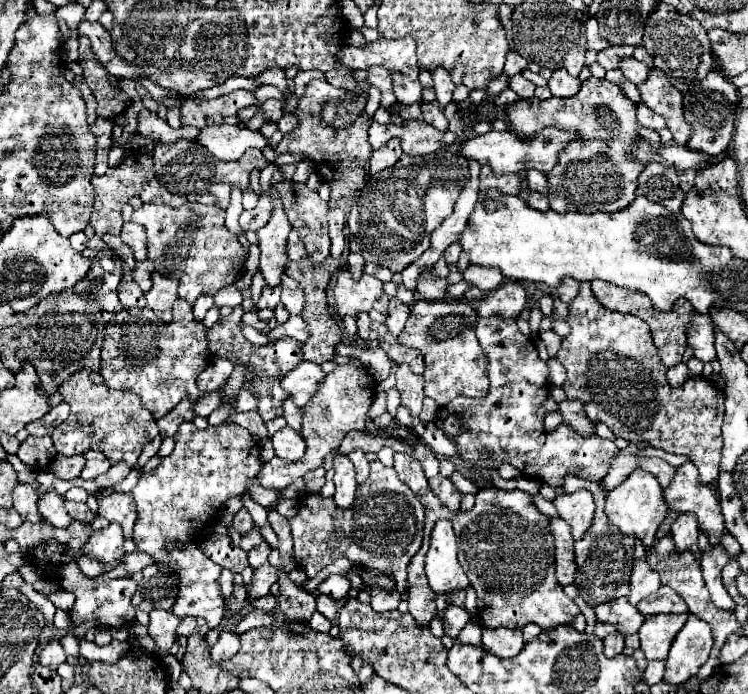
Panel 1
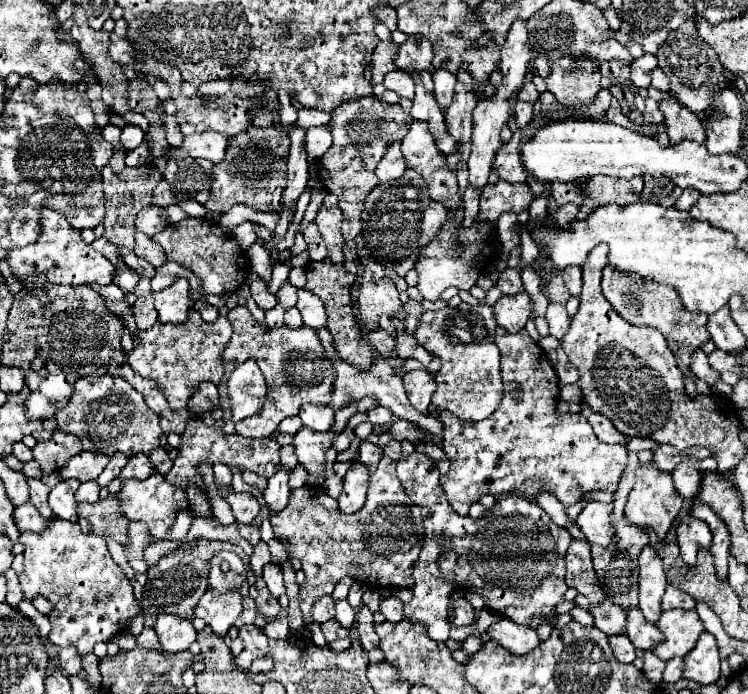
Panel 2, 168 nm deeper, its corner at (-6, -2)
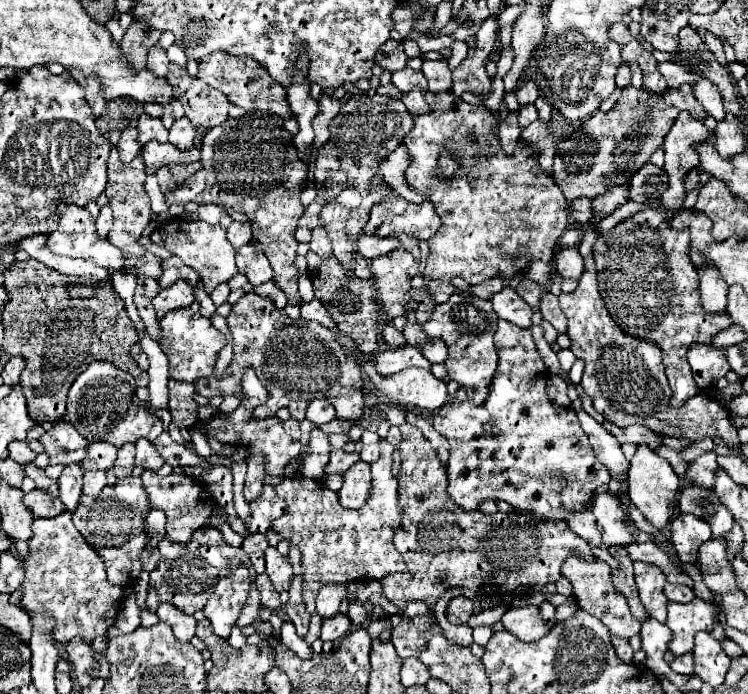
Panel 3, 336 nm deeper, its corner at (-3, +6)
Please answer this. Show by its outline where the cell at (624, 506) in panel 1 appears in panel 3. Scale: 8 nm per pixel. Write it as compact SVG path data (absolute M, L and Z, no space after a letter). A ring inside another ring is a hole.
M643 444L637 446L637 452L631 458L631 468L629 468L629 496L631 502L641 510L641 514L651 522L655 528L663 528L673 512L675 512L675 496L679 492L679 476L675 474L673 466L657 456L651 448L645 448Z

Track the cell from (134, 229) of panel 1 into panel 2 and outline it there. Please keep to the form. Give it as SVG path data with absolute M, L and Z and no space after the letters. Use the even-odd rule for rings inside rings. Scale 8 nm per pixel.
M136 232L136 246L134 246L134 254L148 260L154 268L162 266L166 262L164 250L160 248L160 244L156 244L150 236L146 236L144 232Z

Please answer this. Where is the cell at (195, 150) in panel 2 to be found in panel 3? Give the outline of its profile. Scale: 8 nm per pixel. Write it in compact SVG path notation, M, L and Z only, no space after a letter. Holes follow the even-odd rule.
M151 140L151 142L147 142L147 148L143 148L143 162L147 166L147 174L157 172L161 166L167 166L173 162L187 162L189 164L195 160L201 160L201 150L197 146L183 152L177 146L173 146L171 142L161 144L157 140Z

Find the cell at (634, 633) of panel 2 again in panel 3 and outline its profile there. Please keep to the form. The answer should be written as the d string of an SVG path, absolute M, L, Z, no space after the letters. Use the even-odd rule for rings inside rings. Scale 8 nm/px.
M645 618L641 622L641 648L645 650L647 654L647 660L645 660L645 666L657 674L657 676L665 676L669 678L671 674L671 668L669 664L663 660L663 654L667 652L667 642L671 640L671 632L665 624L657 622L655 618Z

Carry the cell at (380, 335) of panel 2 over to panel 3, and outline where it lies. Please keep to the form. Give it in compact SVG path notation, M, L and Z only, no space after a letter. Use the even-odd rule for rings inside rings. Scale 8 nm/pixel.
M385 324L383 326L383 342L389 346L389 348L399 348L399 346L405 346L405 338L403 338L403 332L399 332L393 324Z

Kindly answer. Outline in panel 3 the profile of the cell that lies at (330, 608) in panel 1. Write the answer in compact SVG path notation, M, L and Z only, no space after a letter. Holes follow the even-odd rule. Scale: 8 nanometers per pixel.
M351 602L349 610L347 610L347 616L351 618L353 624L363 624L369 614L367 614L367 610L365 610L365 606L361 602Z

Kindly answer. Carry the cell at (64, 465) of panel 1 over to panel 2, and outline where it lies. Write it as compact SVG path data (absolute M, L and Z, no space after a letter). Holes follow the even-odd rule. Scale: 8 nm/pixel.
M80 452L72 460L68 460L68 464L60 470L60 474L62 478L76 478L80 482L96 480L96 476L100 476L100 472L106 468L108 460L110 456L98 452Z

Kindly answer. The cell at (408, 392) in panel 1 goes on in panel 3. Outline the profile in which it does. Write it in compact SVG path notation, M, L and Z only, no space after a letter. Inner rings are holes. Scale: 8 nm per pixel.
M367 362L363 370L371 378L373 386L393 404L417 406L431 412L447 404L447 384L425 368L405 368L393 376L379 376L373 364Z

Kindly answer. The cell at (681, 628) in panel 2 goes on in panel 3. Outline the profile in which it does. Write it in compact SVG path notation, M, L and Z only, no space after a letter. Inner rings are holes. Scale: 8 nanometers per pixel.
M693 598L693 602L679 604L669 602L667 606L667 626L673 632L673 640L669 642L669 650L677 656L693 650L693 636L699 630L711 632L715 610L707 600Z

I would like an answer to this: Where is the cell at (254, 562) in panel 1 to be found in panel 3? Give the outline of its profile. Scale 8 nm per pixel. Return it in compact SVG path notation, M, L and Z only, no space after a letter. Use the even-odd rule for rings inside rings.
M249 534L245 540L243 540L243 550L247 552L247 556L251 558L251 564L255 568L257 574L263 574L265 572L265 560L263 560L263 554L265 554L265 548L267 548L267 538L265 534Z

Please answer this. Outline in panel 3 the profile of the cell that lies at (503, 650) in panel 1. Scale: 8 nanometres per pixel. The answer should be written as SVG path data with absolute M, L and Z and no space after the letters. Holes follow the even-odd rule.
M521 606L521 608L509 608L503 618L503 628L511 632L521 642L535 642L543 638L549 628L539 618L537 606Z

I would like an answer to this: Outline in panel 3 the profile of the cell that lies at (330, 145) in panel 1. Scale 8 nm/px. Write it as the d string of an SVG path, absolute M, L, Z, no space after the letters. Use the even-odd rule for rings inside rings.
M359 94L343 102L339 114L333 118L329 126L331 138L319 148L319 156L313 168L313 184L317 190L317 200L305 208L303 216L299 218L299 226L309 230L321 226L319 214L325 200L341 194L345 188L355 188L363 196L363 210L351 212L347 220L347 234L349 236L361 234L361 228L369 218L371 206L381 202L381 196L385 192L385 182L379 174L379 162L385 156L389 156L389 152L393 152L397 144L403 142L403 138L409 134L411 128L413 116L407 112L401 100L395 100L391 96L373 94L369 97L367 94Z

